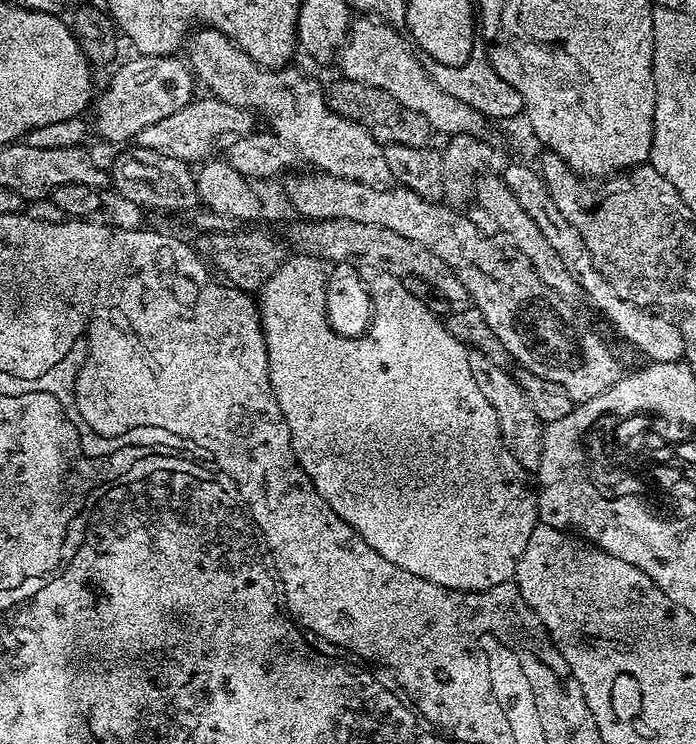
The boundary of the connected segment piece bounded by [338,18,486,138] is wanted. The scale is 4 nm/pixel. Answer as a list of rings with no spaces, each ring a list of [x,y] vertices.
[[[360,18],[357,24],[355,21],[351,25],[344,47],[338,53],[340,68],[344,71],[341,73],[347,79],[357,80],[390,94],[390,98],[402,102],[402,106],[409,110],[418,110],[418,114],[422,114],[422,118],[430,122],[433,133],[445,132],[444,136],[448,138],[454,135],[483,137],[485,116],[466,106],[466,102],[454,98],[454,94],[446,94],[446,90],[442,90],[442,86],[434,82],[432,72],[420,65],[421,57],[413,51],[409,41],[396,32],[399,31],[393,25],[376,18]]]

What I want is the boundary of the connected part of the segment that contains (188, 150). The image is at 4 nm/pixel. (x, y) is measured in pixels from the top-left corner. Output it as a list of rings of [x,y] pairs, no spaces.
[[[193,98],[186,106],[182,106],[182,110],[174,110],[170,118],[162,118],[162,122],[146,126],[146,130],[142,130],[136,136],[135,143],[141,148],[158,150],[167,156],[182,158],[189,162],[204,162],[213,155],[211,152],[223,136],[235,138],[253,131],[254,116],[249,109],[230,106],[215,98],[207,99]]]

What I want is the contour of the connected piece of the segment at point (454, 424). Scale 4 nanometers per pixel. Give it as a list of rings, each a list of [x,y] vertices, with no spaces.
[[[292,254],[280,265],[280,269],[263,284],[258,293],[260,321],[264,327],[270,366],[270,382],[278,404],[286,422],[290,426],[294,454],[306,470],[306,474],[314,482],[318,494],[326,498],[326,502],[354,529],[356,533],[386,562],[394,562],[394,566],[402,566],[402,570],[410,570],[418,578],[426,578],[443,588],[457,588],[463,592],[481,592],[499,584],[509,583],[515,577],[518,558],[522,558],[522,550],[526,550],[526,542],[530,542],[530,534],[535,530],[538,517],[536,505],[538,496],[524,483],[529,473],[521,466],[516,453],[511,452],[500,432],[498,414],[494,414],[494,406],[486,402],[478,382],[474,382],[474,373],[470,370],[469,349],[454,334],[450,334],[447,323],[440,320],[407,288],[405,281],[399,276],[391,276],[384,272],[384,280],[376,280],[376,328],[372,328],[372,336],[368,340],[336,340],[332,332],[324,324],[324,311],[320,300],[322,289],[326,287],[329,269],[325,261],[315,256]]]

